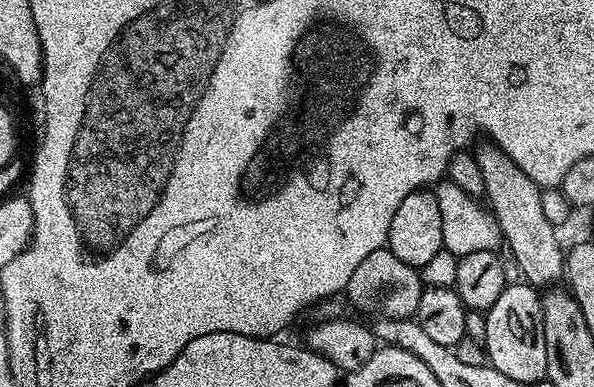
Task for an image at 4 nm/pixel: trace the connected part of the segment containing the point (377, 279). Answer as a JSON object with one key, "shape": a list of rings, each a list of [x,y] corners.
{"shape":[[[382,248],[371,252],[355,268],[351,280],[347,280],[343,294],[349,297],[349,302],[357,310],[365,314],[373,314],[378,318],[413,318],[419,308],[419,296],[423,289],[423,283],[418,267],[411,264],[403,264],[395,252],[388,248]]]}

